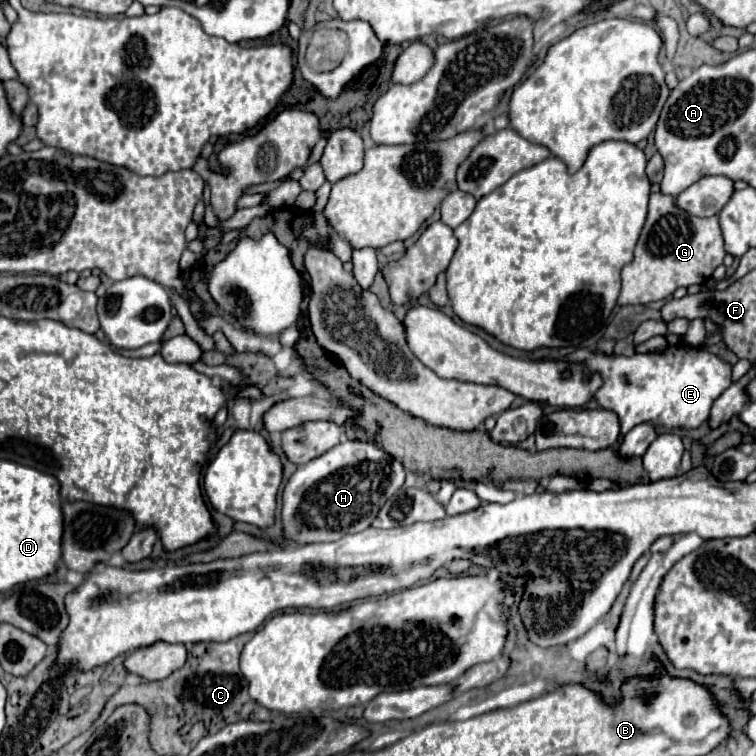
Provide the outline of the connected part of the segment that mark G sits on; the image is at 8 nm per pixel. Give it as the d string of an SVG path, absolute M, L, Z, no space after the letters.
M650 194L648 218L634 250L634 260L622 268L622 292L618 304L650 304L674 294L676 288L704 284L726 256L718 216L698 218L680 212L674 196Z

